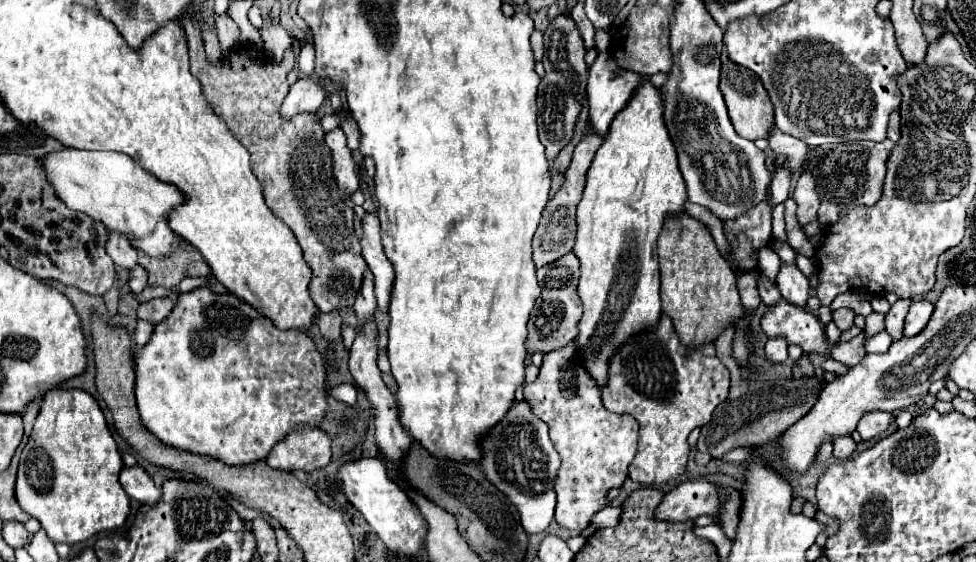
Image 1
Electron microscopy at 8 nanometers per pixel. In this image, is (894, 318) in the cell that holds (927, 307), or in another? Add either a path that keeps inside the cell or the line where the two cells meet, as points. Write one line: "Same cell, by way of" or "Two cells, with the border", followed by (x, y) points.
Two cells, with the border (904, 337), (904, 321), (905, 316), (907, 315), (907, 312), (910, 308), (911, 299)

